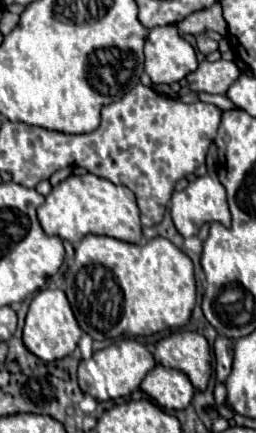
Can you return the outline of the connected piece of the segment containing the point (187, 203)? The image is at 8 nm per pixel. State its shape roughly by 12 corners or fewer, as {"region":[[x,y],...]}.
{"region":[[209,156],[207,174],[173,192],[171,218],[183,238],[207,222],[231,226]]}

